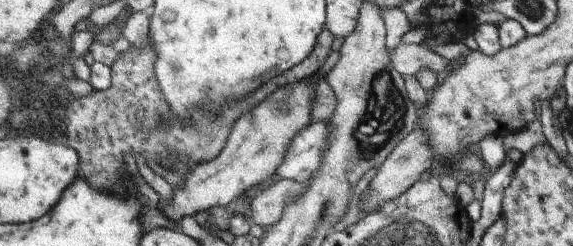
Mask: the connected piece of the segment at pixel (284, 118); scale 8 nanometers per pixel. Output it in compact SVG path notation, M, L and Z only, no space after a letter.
M329 72L321 78L308 77L278 87L262 102L246 111L235 123L229 140L220 156L208 160L186 176L184 186L172 190L173 197L169 206L162 212L174 222L182 216L192 216L214 207L230 207L245 197L245 192L254 184L263 186L276 179L279 166L286 160L290 145L298 133L314 124L315 103L319 80L326 80Z

